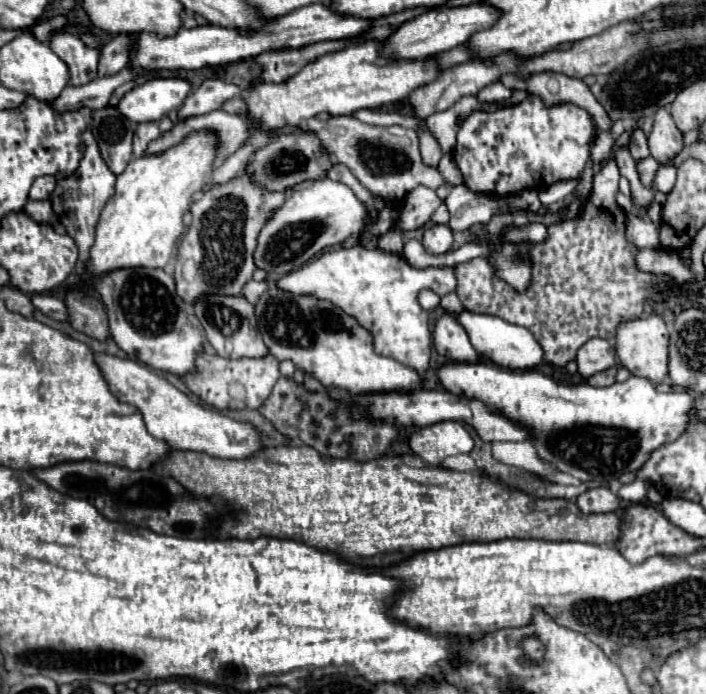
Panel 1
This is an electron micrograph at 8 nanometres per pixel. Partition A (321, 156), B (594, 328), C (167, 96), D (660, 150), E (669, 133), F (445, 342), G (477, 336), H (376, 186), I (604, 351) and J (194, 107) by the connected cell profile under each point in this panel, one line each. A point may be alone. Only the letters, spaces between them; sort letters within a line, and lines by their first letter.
A
B
C
D E
F
G
H
I
J

